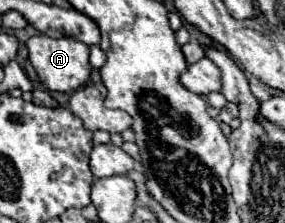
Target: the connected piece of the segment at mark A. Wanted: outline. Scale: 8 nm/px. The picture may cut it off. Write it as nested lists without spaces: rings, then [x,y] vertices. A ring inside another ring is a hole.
[[[33,35],[27,41],[29,49],[29,61],[35,67],[39,81],[49,91],[77,91],[81,85],[87,85],[91,81],[93,67],[89,63],[89,47],[81,45],[81,41],[73,41],[71,37],[53,39],[47,35]]]

